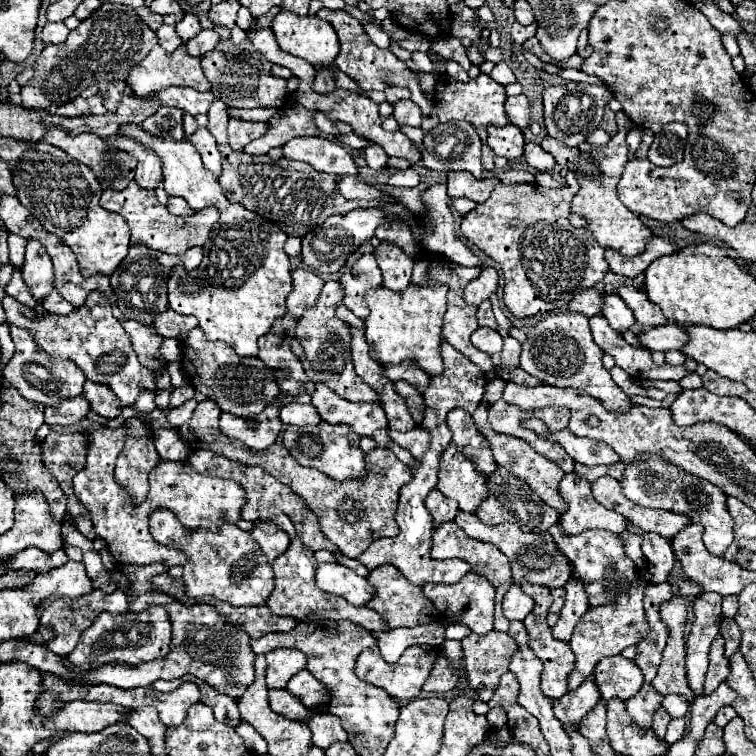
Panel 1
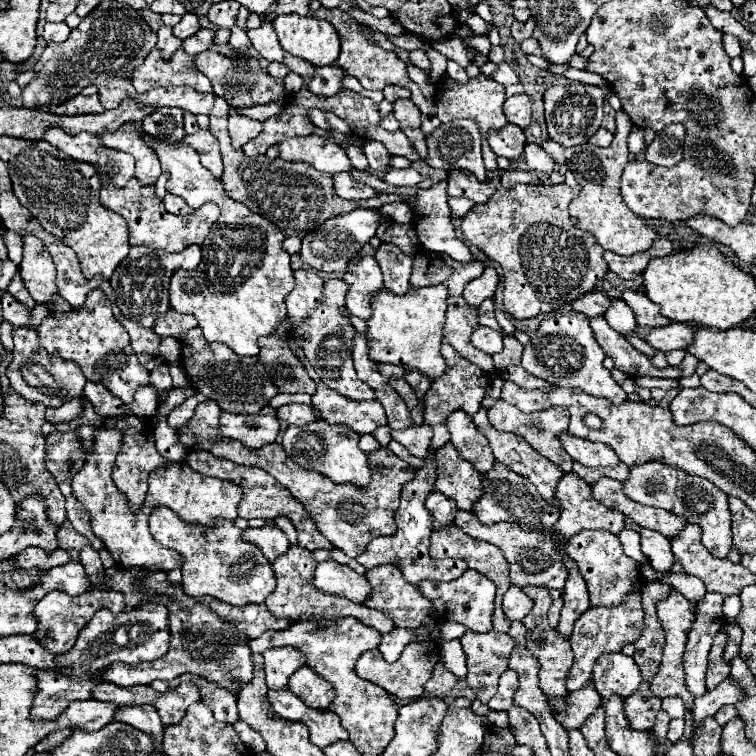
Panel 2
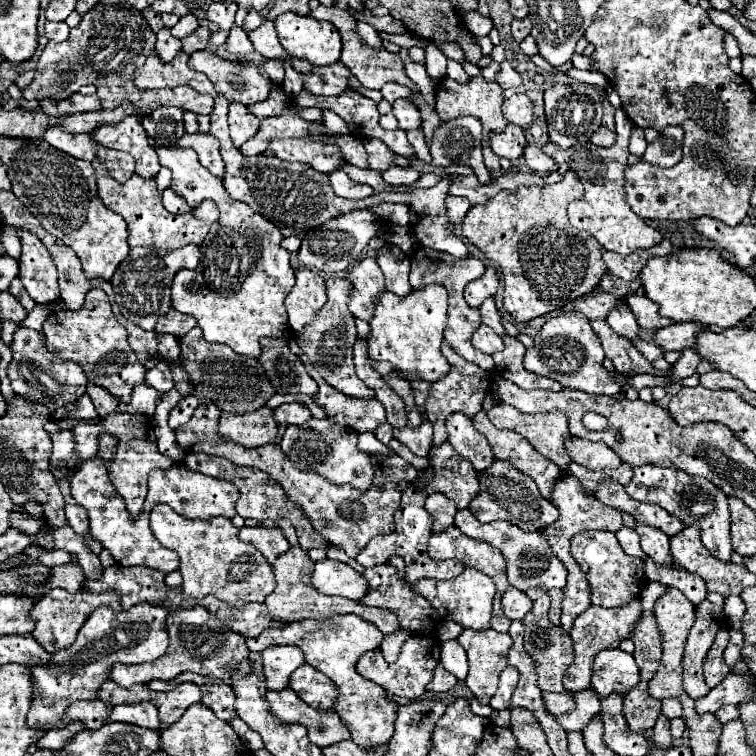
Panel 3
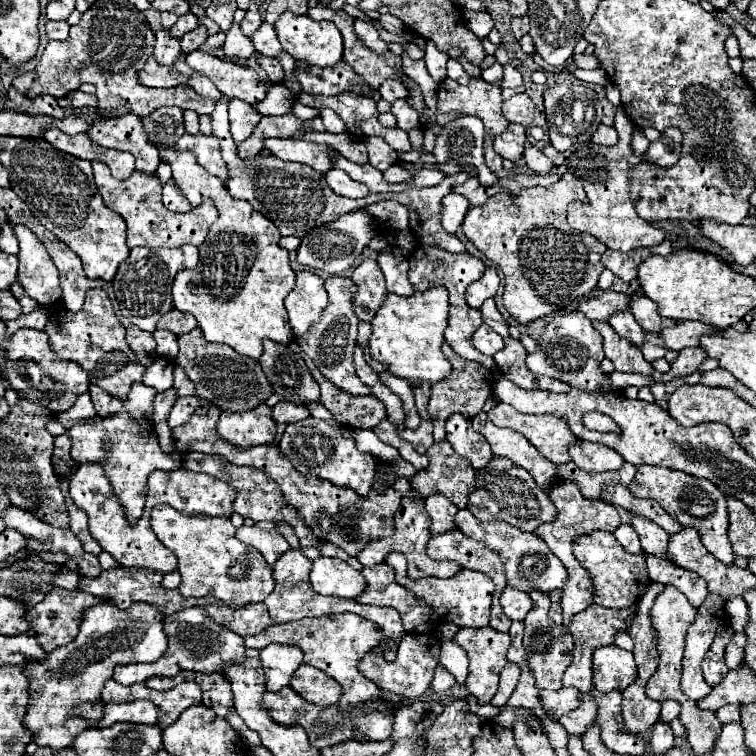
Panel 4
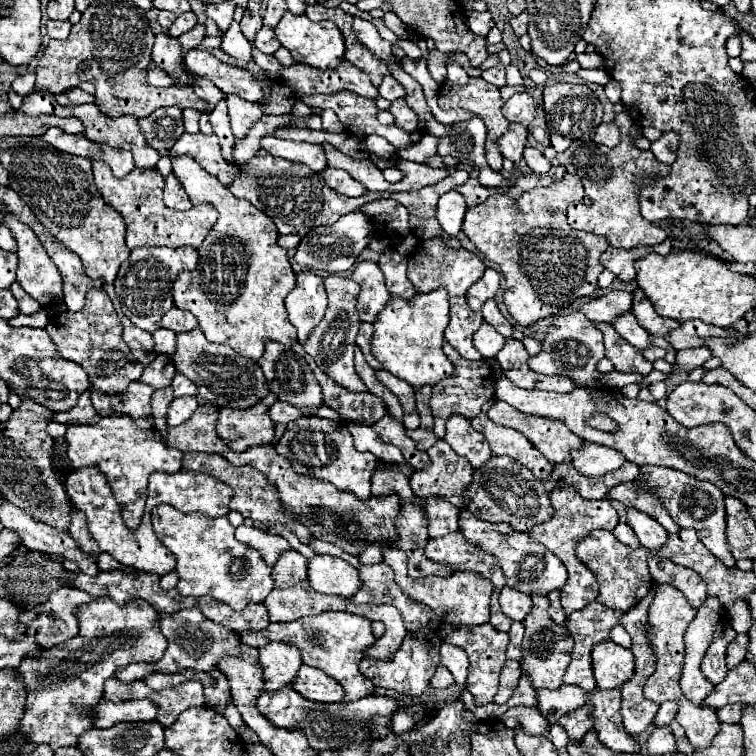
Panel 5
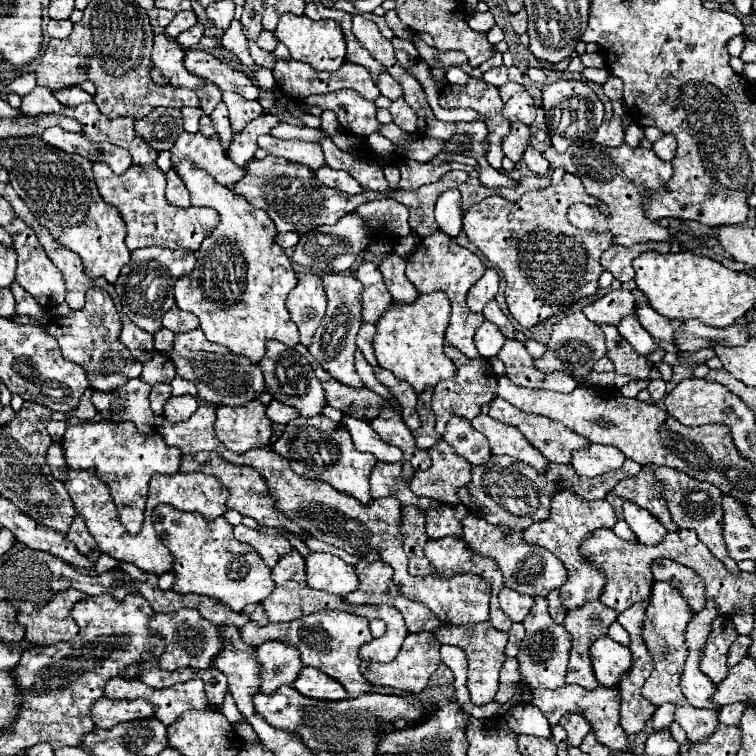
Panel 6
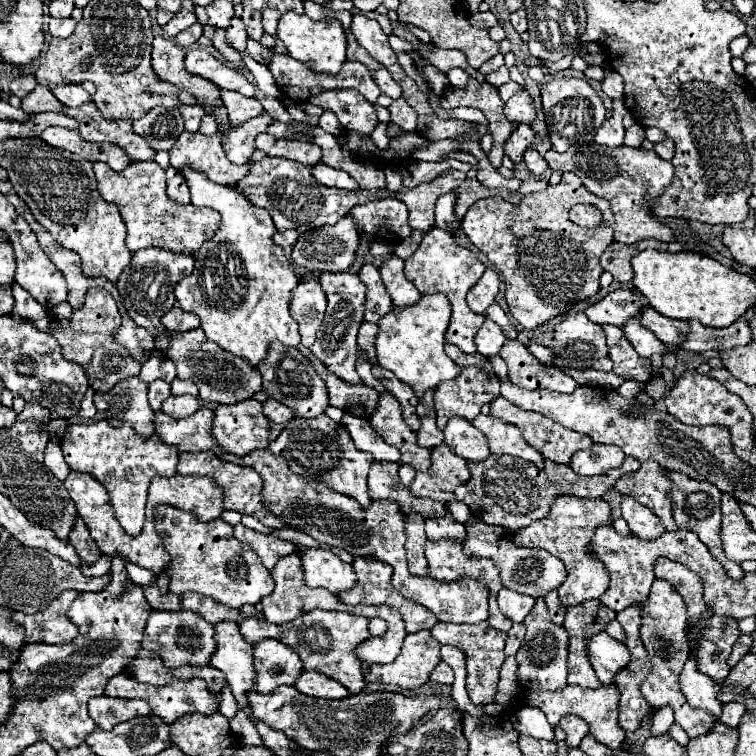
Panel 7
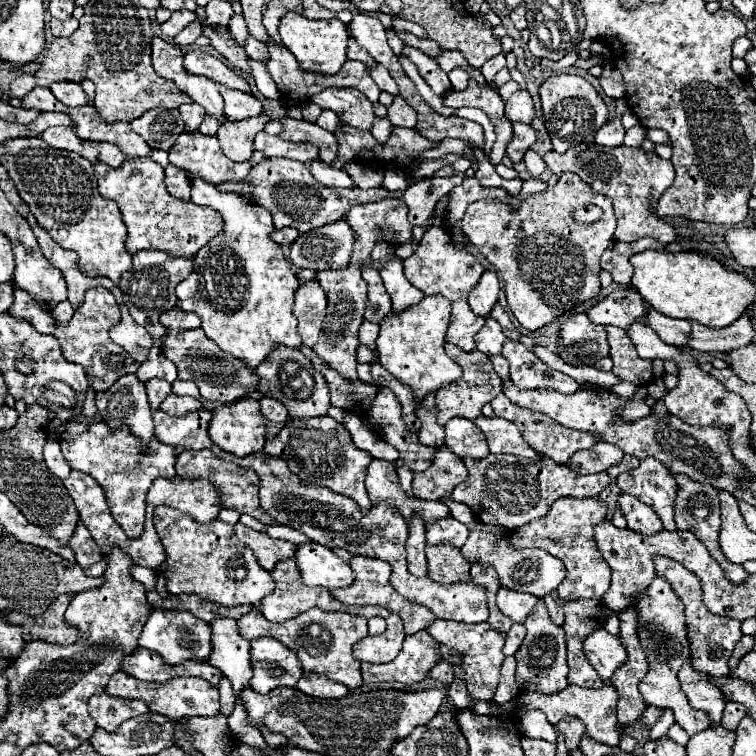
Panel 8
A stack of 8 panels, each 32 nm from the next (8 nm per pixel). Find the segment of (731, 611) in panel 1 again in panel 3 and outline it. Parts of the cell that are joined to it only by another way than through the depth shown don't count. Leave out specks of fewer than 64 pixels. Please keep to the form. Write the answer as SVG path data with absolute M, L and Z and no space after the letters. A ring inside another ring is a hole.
M740 596L725 598L723 612L732 628L741 629L745 609L745 604Z

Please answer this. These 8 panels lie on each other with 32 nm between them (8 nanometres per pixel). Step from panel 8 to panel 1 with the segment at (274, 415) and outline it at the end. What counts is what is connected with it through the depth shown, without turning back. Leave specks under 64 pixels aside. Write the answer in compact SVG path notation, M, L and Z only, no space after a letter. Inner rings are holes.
M292 402L288 406L284 406L280 410L280 420L284 424L294 424L294 426L312 426L312 424L320 424L322 418L316 412L316 408L312 404L298 404Z

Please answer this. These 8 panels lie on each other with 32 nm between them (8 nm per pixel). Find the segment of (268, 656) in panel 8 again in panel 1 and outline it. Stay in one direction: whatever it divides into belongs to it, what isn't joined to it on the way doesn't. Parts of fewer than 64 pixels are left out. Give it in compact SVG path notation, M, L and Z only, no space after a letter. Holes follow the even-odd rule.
M280 648L266 654L268 670L266 670L266 682L268 688L286 688L288 680L306 668L306 656L300 650L292 648Z

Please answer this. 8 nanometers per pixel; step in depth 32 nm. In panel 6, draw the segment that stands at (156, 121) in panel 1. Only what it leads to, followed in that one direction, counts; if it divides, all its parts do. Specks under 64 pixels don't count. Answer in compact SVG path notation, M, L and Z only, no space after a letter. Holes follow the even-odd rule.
M156 108L146 118L136 120L136 132L158 152L170 150L184 132L180 108Z

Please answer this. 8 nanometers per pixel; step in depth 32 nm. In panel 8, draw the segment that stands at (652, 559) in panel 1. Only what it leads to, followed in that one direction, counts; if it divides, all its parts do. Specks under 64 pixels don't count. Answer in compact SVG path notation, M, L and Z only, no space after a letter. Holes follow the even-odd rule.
M622 492L620 508L622 508L622 514L624 514L630 530L640 532L644 536L652 536L652 534L664 530L656 512L650 506L646 506L644 502L640 502L638 498Z

